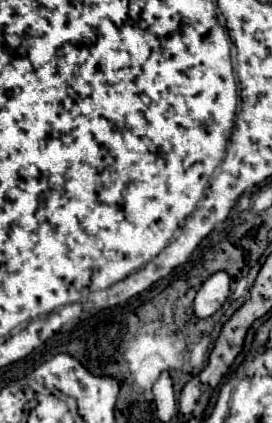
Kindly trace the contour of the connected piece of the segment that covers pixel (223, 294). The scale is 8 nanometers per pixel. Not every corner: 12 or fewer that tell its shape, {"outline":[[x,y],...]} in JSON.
{"outline":[[213,274],[197,292],[197,318],[213,316],[229,296],[229,276]]}

